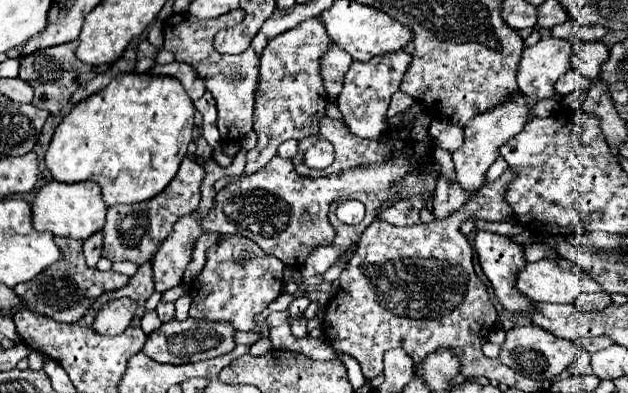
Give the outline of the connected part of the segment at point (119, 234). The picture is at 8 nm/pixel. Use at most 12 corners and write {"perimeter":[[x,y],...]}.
{"perimeter":[[191,157],[161,195],[111,205],[103,257],[149,263],[181,215],[201,201]]}

